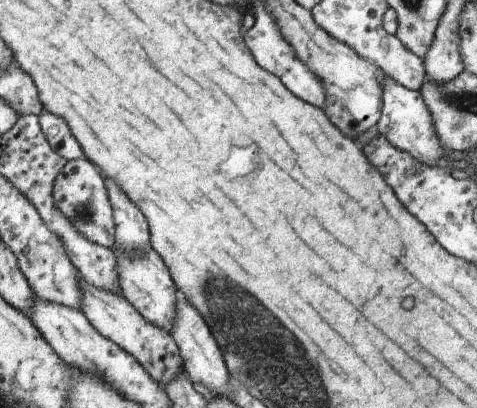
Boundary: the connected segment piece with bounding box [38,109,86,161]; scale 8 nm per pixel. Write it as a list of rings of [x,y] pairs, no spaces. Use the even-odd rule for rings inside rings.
[[[44,109],[39,112],[38,116],[47,140],[60,156],[67,161],[86,158],[83,148],[72,134],[67,120],[63,116]]]

